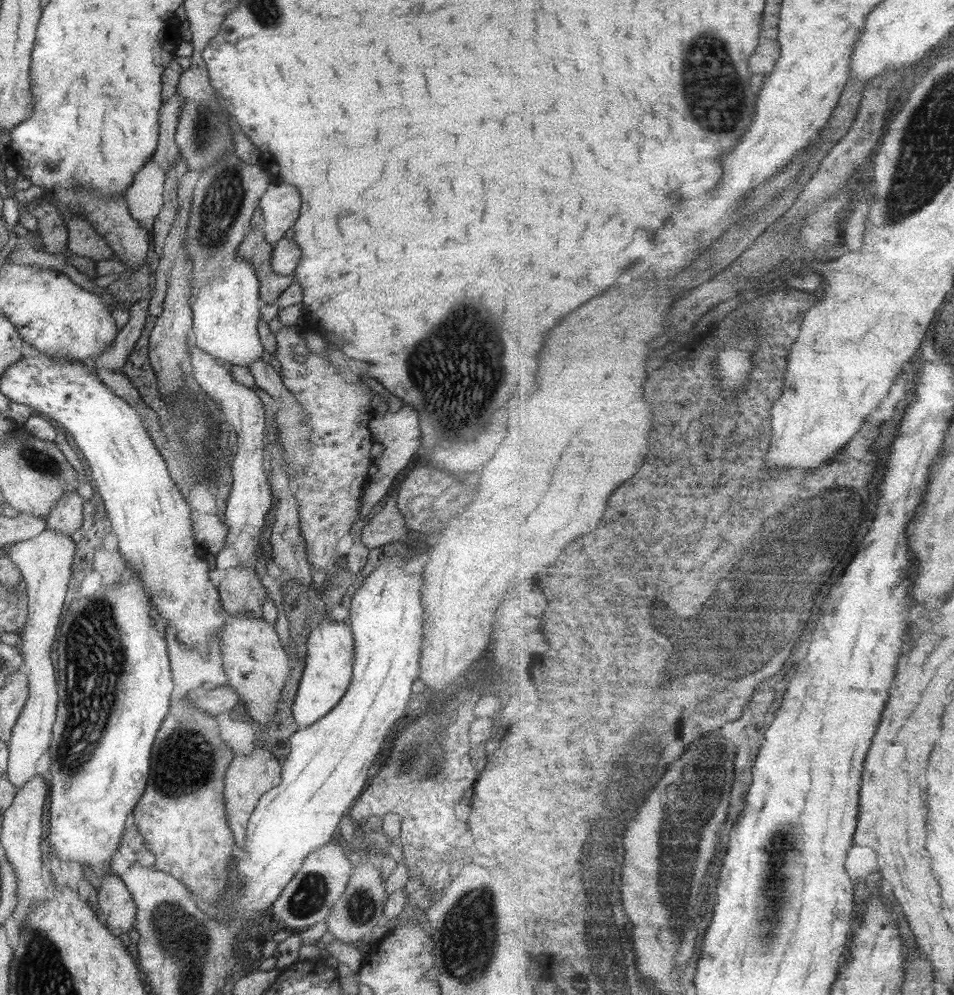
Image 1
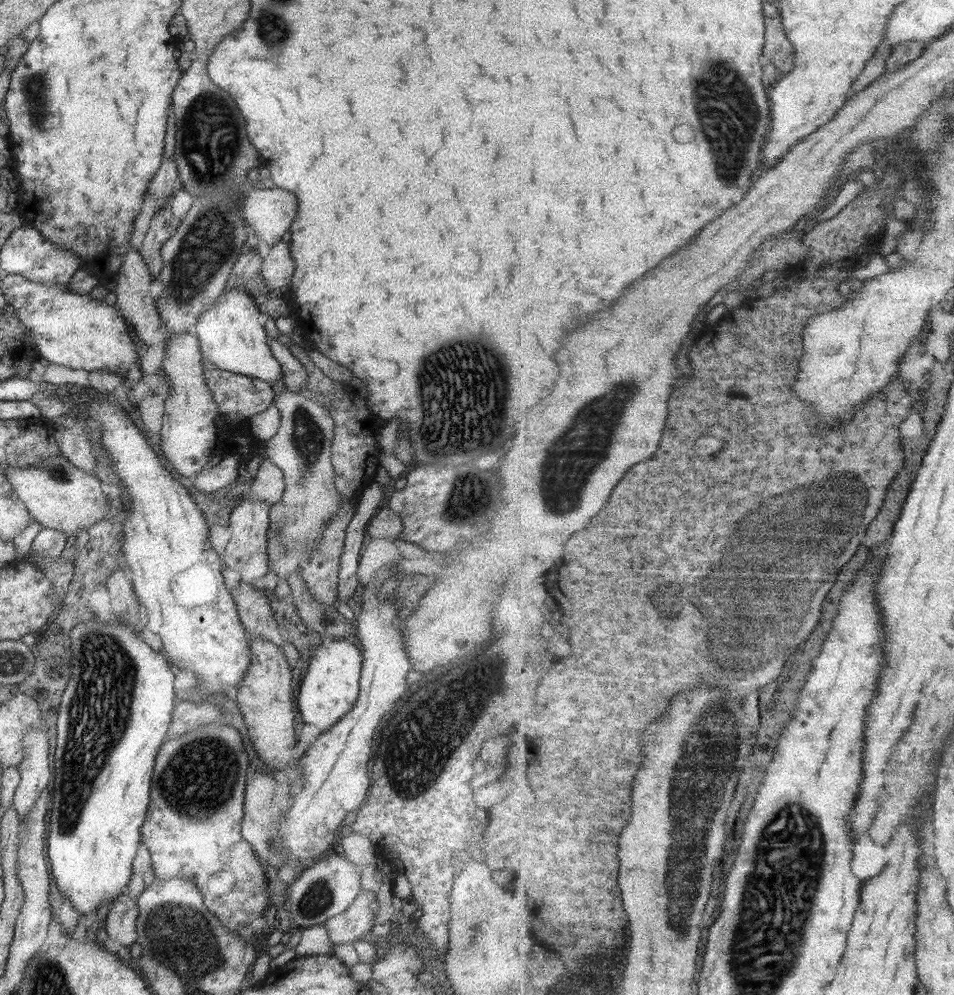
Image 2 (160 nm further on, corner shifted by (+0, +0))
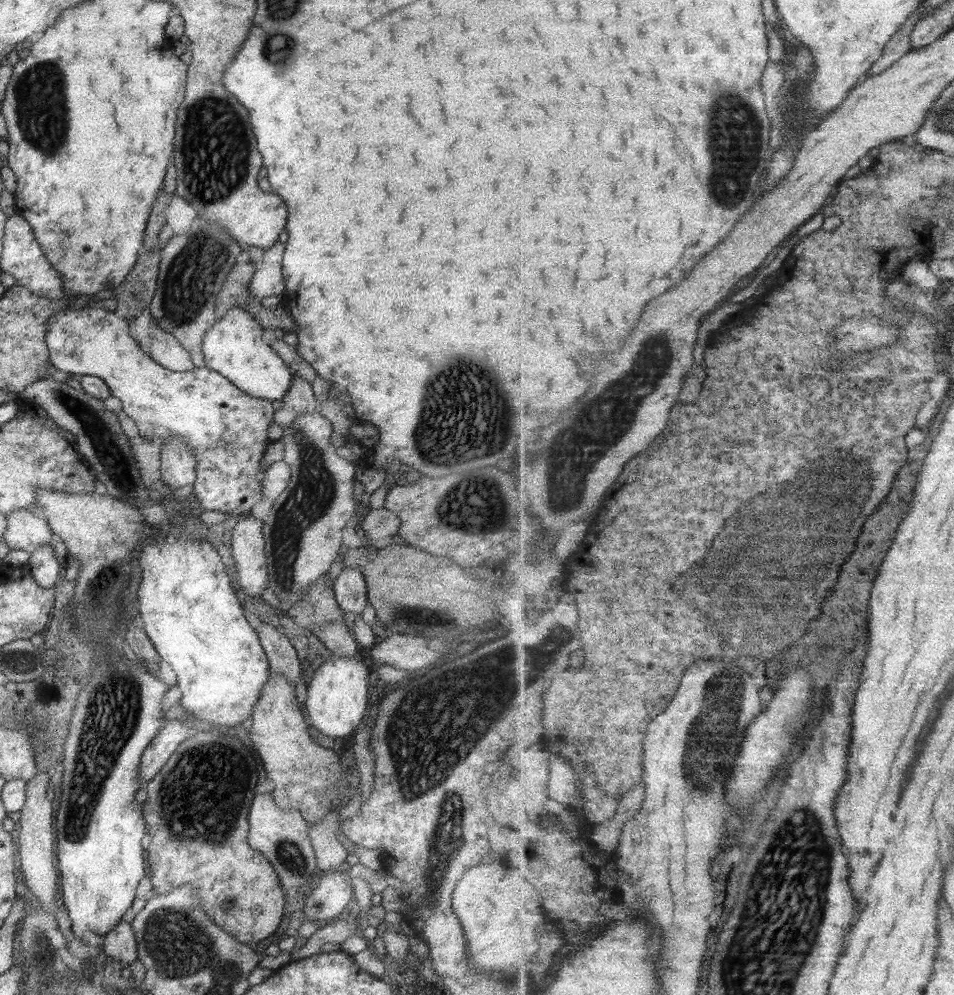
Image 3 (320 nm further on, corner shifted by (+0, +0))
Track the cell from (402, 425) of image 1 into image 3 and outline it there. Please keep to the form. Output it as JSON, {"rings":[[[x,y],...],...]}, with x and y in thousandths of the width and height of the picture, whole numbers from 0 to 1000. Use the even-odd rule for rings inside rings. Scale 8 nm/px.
{"rings":[[[362,569],[351,582],[348,595],[354,610],[363,615],[363,624],[378,619],[384,607],[384,591],[381,580],[373,569]]]}

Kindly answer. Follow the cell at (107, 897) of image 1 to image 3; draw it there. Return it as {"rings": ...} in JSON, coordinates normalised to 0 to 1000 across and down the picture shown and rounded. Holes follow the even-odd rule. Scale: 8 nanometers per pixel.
{"rings":[[[152,902],[142,903],[142,907],[126,923],[123,931],[108,941],[106,961],[112,961],[127,972],[135,971],[144,965],[144,951],[136,929],[139,922],[152,911]]]}

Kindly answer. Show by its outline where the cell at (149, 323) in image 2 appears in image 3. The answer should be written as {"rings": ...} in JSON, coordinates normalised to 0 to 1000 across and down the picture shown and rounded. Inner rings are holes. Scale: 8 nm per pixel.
{"rings":[[[157,320],[158,348],[155,357],[167,368],[178,373],[192,374],[202,372],[199,356],[179,338],[171,334]]]}

